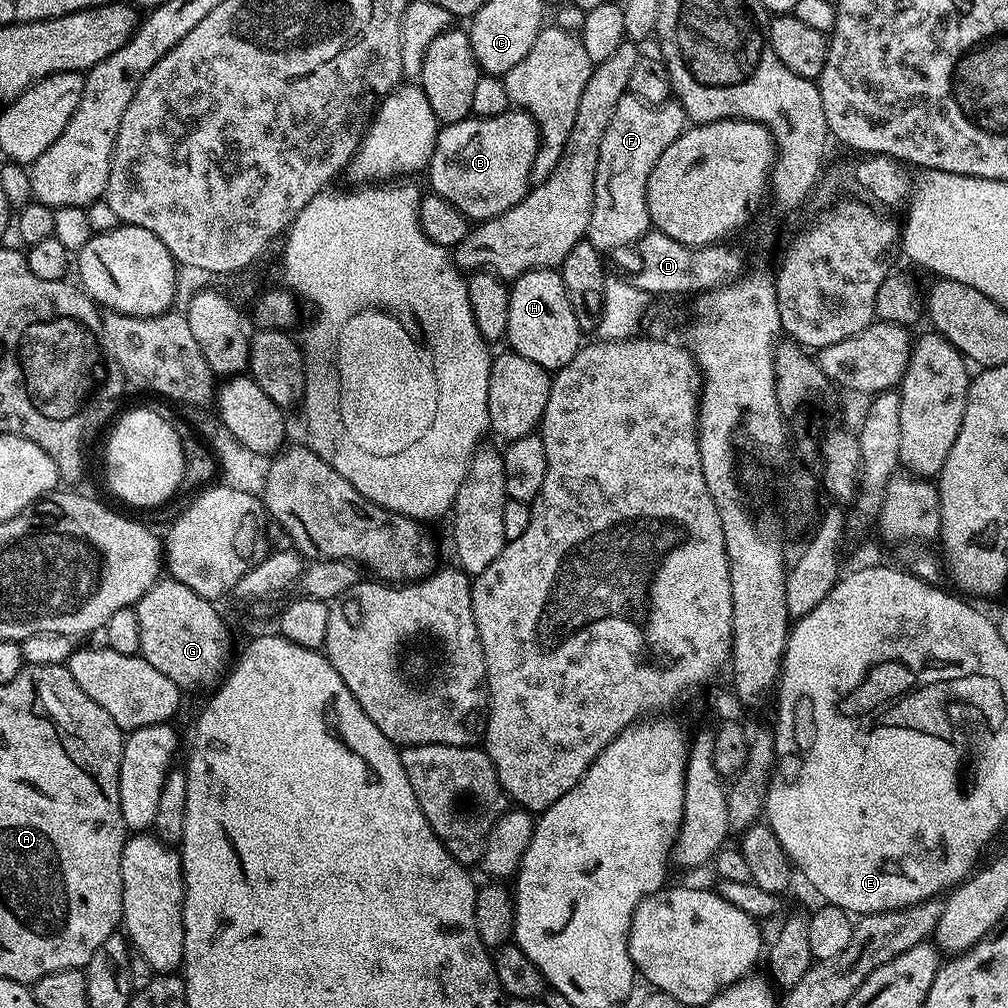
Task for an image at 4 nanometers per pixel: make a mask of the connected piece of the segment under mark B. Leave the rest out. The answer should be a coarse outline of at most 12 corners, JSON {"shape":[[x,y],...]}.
{"shape":[[528,112],[436,133],[426,177],[469,221],[522,202],[540,127]]}

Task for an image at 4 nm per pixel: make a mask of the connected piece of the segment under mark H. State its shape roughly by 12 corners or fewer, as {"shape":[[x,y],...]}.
{"shape":[[559,271],[511,281],[506,344],[549,370],[582,333]]}

